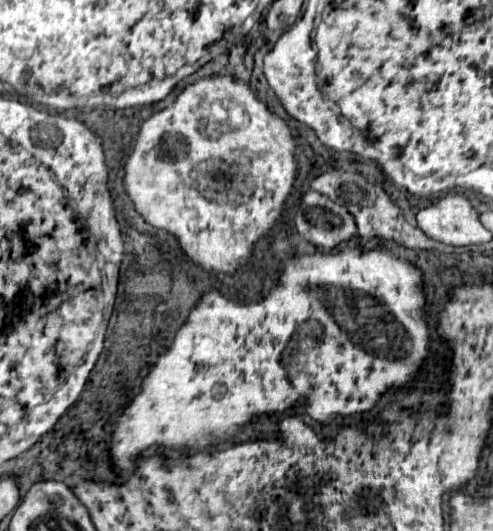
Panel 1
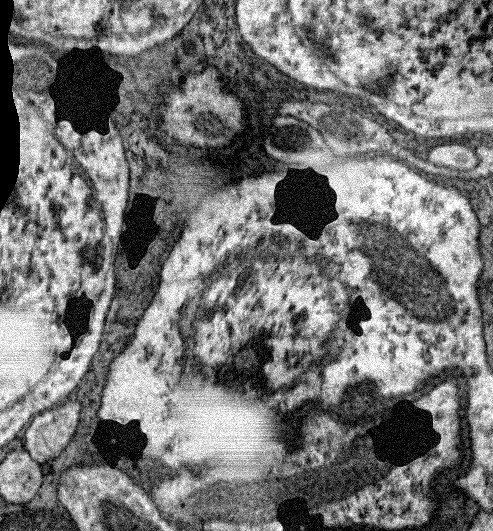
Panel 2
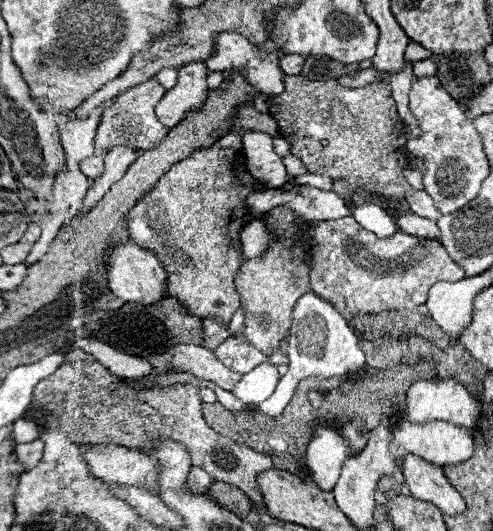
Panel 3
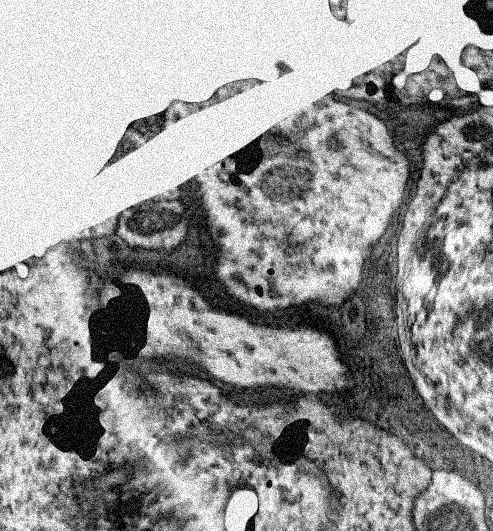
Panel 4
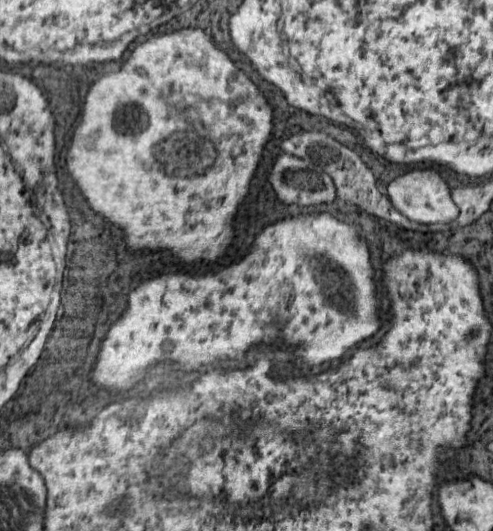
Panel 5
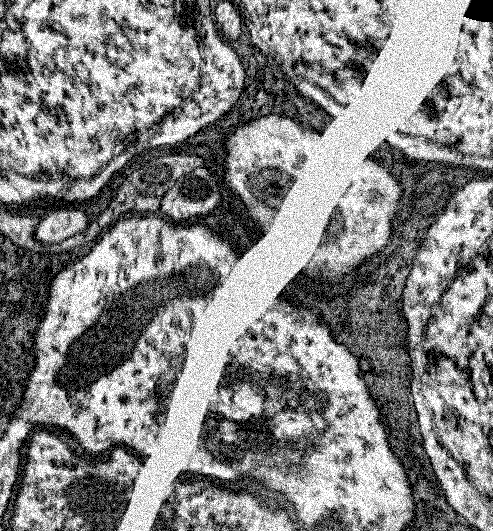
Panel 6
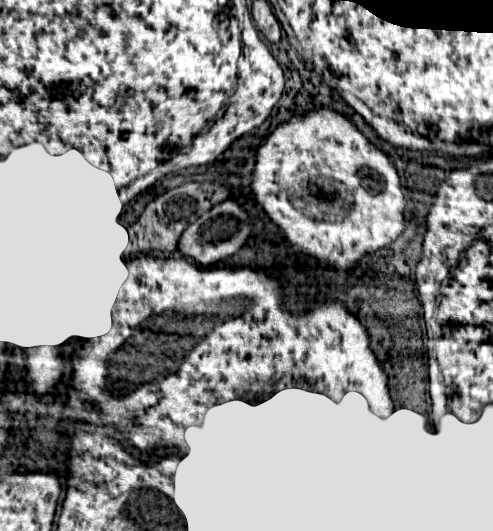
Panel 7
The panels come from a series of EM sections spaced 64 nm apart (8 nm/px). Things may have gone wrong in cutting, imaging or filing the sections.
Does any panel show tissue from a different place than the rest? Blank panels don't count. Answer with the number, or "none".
3

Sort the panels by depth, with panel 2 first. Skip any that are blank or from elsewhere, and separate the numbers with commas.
2, 6, 7, 1, 5, 4

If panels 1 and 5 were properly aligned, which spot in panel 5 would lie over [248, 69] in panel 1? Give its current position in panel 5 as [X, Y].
[209, 31]

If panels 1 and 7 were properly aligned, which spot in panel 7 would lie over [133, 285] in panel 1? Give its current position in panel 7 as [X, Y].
[411, 314]

